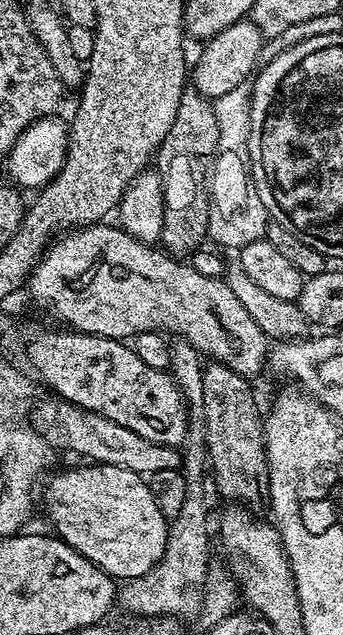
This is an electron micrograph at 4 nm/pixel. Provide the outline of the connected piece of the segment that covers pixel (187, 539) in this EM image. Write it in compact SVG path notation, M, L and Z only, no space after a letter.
M176 341L170 347L170 374L176 380L176 386L179 387L184 402L188 408L188 435L185 436L182 444L182 472L185 477L185 499L183 508L177 515L171 518L168 528L168 544L164 549L164 555L146 573L137 579L129 579L121 582L118 587L118 603L124 606L132 615L136 617L168 617L170 613L182 610L186 601L186 593L195 589L195 583L201 581L208 561L208 513L220 503L220 496L216 490L211 476L209 475L206 444L204 441L204 419L203 419L203 373L205 364L202 362L202 356L199 351L194 350L189 343Z

